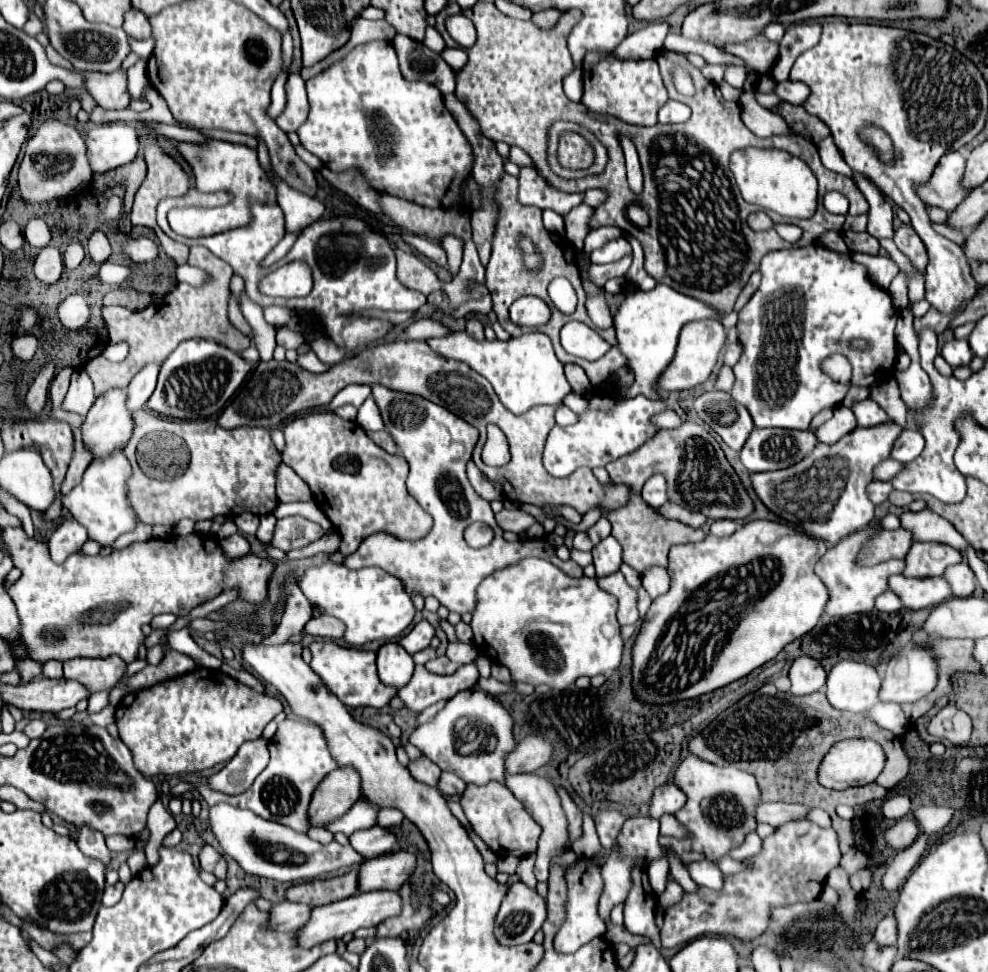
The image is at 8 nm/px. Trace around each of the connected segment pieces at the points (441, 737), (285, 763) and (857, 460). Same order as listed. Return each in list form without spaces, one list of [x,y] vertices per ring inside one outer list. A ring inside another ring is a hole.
[[[462,690],[456,698],[450,698],[444,710],[440,710],[432,722],[418,726],[410,734],[414,744],[426,758],[438,764],[444,772],[458,774],[466,784],[486,784],[490,780],[504,782],[504,760],[514,748],[512,716],[492,696],[482,690]],[[466,722],[472,738],[464,738],[460,728]]]
[[[286,718],[282,724],[278,724],[274,738],[268,742],[268,750],[270,750],[268,766],[258,774],[254,784],[242,794],[230,796],[230,794],[212,790],[208,784],[208,778],[196,776],[196,774],[184,774],[180,776],[180,780],[194,784],[194,788],[200,792],[200,796],[210,806],[214,802],[228,802],[232,806],[252,810],[264,820],[274,820],[296,832],[306,834],[308,832],[308,806],[310,806],[312,794],[316,786],[320,784],[320,780],[338,766],[328,750],[328,742],[322,734],[322,728],[308,720]]]
[[[886,422],[872,428],[856,428],[832,446],[818,442],[812,454],[802,458],[796,466],[752,474],[752,488],[760,502],[780,520],[786,520],[808,536],[834,546],[844,536],[872,522],[874,504],[870,502],[866,488],[874,480],[874,468],[890,458],[900,432],[900,426]]]

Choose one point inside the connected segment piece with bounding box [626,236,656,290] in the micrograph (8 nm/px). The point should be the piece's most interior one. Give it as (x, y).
(637, 276)

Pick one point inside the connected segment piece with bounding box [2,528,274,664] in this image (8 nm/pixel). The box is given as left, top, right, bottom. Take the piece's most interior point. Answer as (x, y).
(92, 606)

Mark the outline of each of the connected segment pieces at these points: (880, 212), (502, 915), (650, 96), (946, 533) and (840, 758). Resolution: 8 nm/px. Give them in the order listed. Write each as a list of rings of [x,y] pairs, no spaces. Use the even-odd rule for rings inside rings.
[[[854,172],[854,182],[868,200],[868,232],[874,238],[892,238],[894,228],[892,228],[892,208],[884,194],[878,190],[878,186],[868,180],[868,176]]]
[[[512,882],[494,922],[494,936],[502,946],[520,946],[532,940],[546,920],[546,902],[524,882]]]
[[[588,52],[584,58],[584,96],[582,104],[592,112],[614,114],[616,118],[636,124],[636,126],[654,126],[656,112],[668,100],[666,88],[662,84],[658,64],[654,58],[646,60],[622,60],[614,54]]]
[[[922,510],[922,512],[904,512],[900,516],[902,528],[912,530],[914,540],[920,542],[938,542],[938,544],[948,544],[960,552],[964,552],[970,544],[966,538],[942,516],[938,516],[932,510]]]
[[[846,738],[846,740],[836,742],[830,748],[824,762],[820,764],[818,778],[820,778],[820,784],[826,788],[846,790],[852,786],[862,786],[862,784],[874,782],[882,768],[884,768],[884,750],[878,742],[864,740],[864,738]]]

